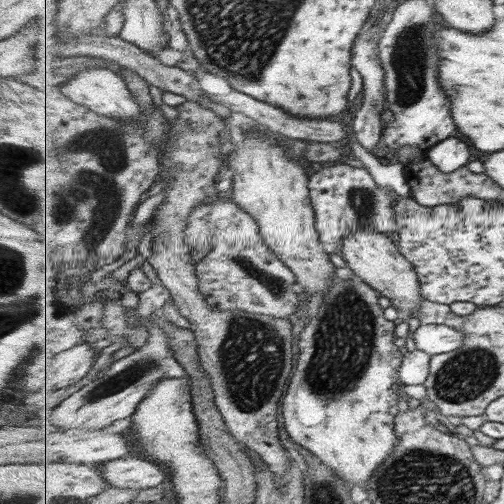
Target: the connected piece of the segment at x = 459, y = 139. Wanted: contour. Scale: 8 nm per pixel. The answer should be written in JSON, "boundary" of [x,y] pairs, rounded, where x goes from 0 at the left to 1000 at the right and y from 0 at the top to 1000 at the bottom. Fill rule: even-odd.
{"boundary":[[[907,266],[857,290],[845,306],[875,341],[903,341],[911,331],[931,325],[938,310],[927,274]]]}

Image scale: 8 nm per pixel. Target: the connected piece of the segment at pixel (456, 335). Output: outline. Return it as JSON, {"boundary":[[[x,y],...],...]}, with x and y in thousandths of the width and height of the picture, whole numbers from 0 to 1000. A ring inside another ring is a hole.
{"boundary":[[[879,643],[833,645],[817,663],[831,694],[849,698],[859,708],[895,696],[907,696],[919,687],[921,659]]]}

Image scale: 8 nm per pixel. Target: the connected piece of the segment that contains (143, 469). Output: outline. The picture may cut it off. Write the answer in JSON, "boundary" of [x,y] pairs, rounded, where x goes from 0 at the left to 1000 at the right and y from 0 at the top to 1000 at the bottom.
{"boundary":[[[248,905],[200,921],[202,942],[210,954],[232,968],[266,968],[284,972],[315,964],[327,956],[335,937],[319,919],[296,915],[294,909]]]}

